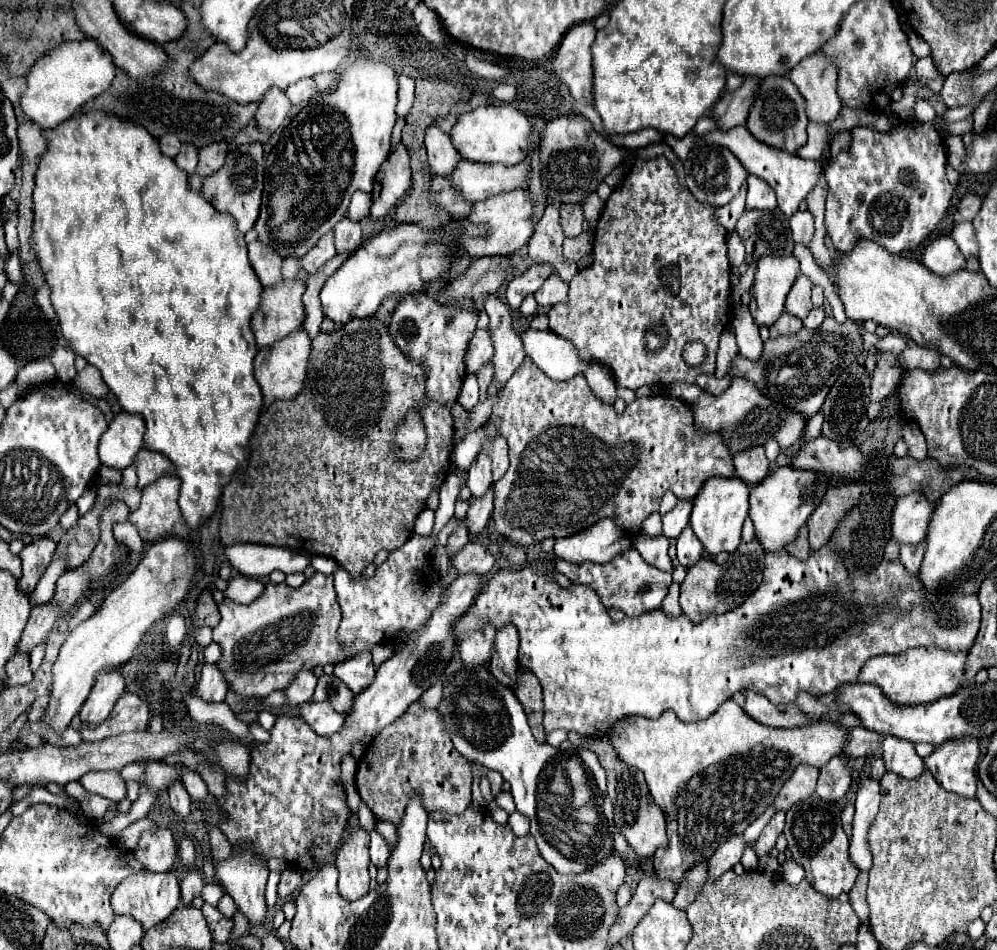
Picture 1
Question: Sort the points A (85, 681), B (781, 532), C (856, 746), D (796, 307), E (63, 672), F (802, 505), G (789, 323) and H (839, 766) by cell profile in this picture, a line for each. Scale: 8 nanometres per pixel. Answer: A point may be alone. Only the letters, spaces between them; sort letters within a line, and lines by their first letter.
A E
B F
C
D
G
H

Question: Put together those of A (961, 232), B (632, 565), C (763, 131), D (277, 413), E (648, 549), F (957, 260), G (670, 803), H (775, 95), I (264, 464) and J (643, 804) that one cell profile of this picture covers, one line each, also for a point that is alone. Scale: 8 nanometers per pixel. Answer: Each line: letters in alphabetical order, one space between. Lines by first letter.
A
B
C H
D I
E
F
G
J

